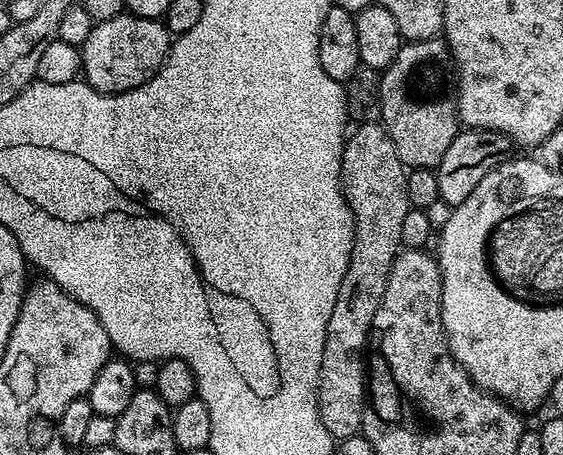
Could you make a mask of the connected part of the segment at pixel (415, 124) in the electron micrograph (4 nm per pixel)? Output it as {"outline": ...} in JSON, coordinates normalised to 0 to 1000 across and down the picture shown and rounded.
{"outline":[[[787,81],[718,92],[675,167],[675,268],[719,367],[773,369],[813,292],[806,138]]]}

